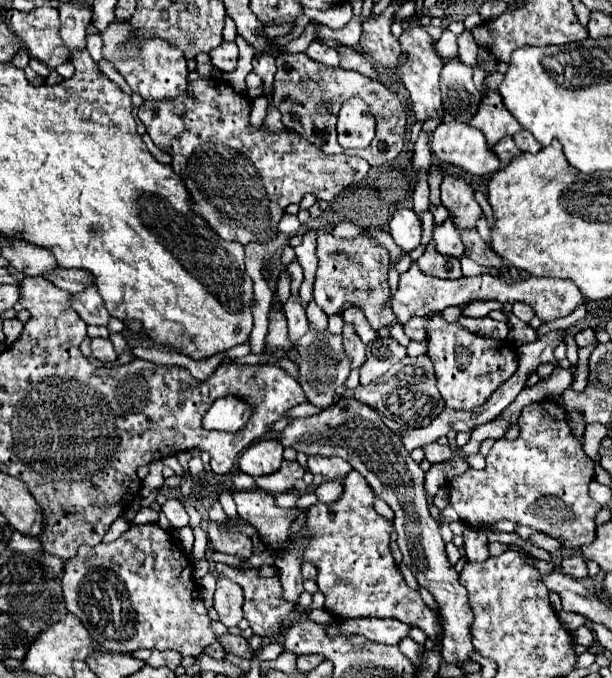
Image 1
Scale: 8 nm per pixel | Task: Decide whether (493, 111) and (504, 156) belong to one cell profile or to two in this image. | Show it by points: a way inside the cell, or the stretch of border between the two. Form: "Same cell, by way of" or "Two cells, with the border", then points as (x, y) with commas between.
Two cells, with the border (492, 147), (495, 146), (495, 144), (497, 144), (497, 142), (499, 142), (499, 140), (502, 140), (505, 136), (513, 137)

